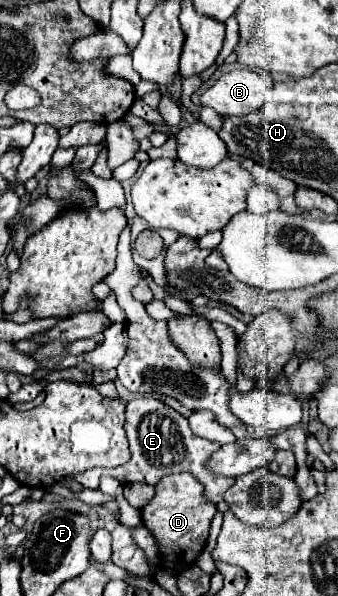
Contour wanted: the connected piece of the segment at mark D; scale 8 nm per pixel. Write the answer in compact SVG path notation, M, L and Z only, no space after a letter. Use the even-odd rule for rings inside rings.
M173 473L163 477L155 485L153 499L139 511L143 525L151 531L159 549L161 567L171 573L181 573L195 563L209 537L211 519L217 513L215 505L205 499L205 487L195 477L191 477L191 473Z

